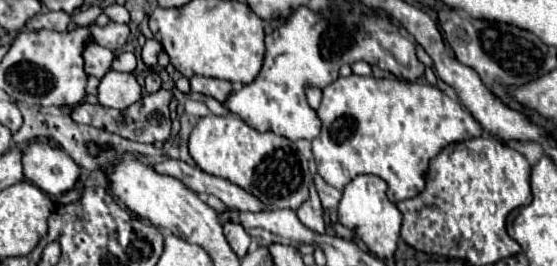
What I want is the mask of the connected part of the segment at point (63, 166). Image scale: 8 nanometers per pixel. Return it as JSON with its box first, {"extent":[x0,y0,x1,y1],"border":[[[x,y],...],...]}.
{"extent":[21,141,79,195],"border":[[[33,141],[21,151],[23,175],[49,195],[61,195],[73,189],[79,179],[77,163],[63,151],[47,143]]]}

